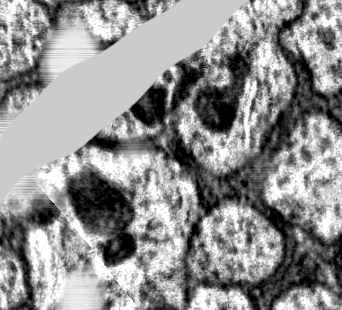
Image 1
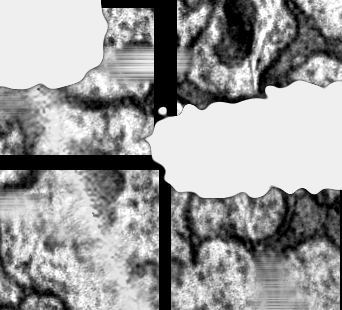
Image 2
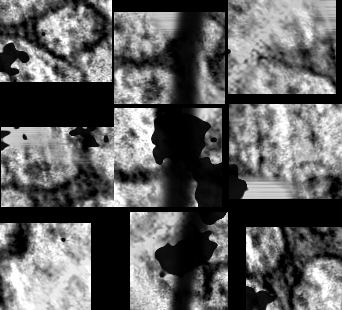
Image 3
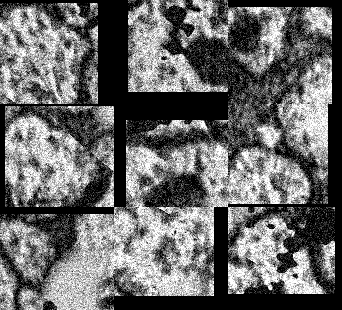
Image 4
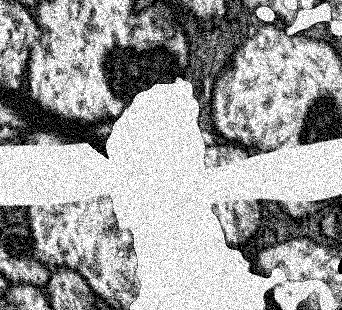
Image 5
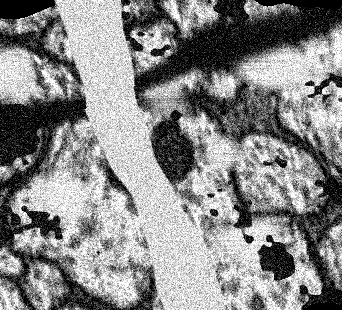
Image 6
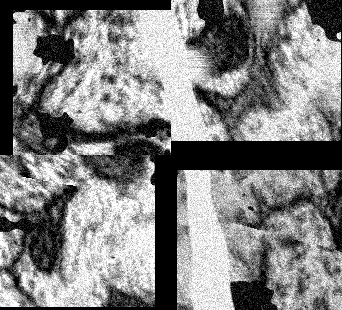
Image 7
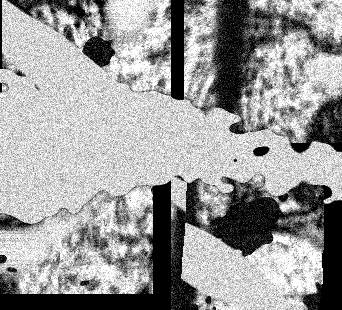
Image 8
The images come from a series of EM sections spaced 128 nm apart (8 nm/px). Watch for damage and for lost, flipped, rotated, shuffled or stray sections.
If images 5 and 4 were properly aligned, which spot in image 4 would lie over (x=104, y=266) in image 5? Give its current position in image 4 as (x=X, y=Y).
(x=136, y=266)

